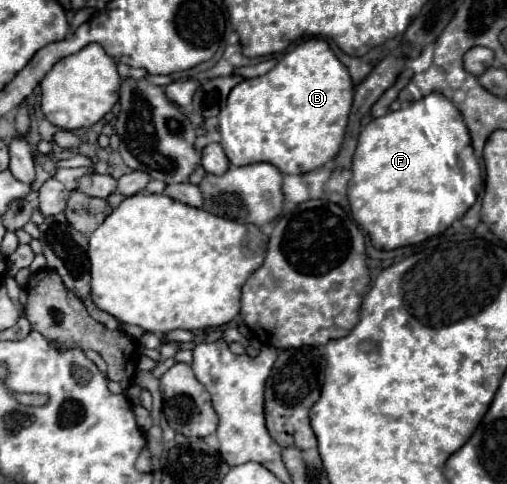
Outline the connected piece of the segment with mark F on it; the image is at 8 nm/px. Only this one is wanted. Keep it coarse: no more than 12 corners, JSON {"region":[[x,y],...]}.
{"region":[[439,93],[369,121],[347,185],[385,251],[443,233],[483,185]]}

